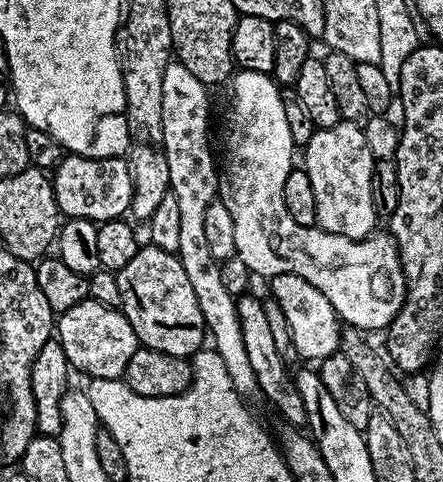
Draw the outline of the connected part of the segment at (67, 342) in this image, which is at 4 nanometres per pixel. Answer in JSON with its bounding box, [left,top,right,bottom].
[54,297,138,379]

